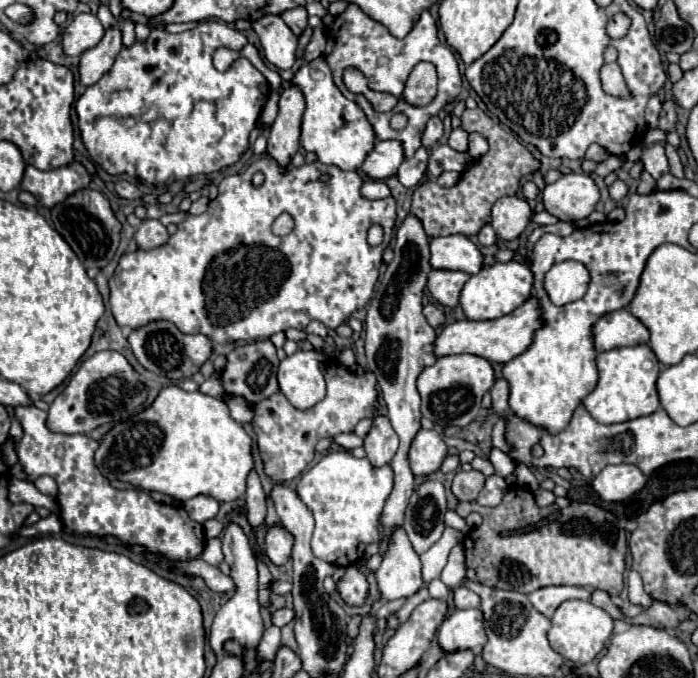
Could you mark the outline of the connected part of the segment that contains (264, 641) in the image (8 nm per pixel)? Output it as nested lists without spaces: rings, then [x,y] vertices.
[[[277,626],[267,628],[263,638],[261,638],[261,644],[257,646],[257,658],[273,660],[277,650],[279,650],[279,646],[281,646],[281,630]]]

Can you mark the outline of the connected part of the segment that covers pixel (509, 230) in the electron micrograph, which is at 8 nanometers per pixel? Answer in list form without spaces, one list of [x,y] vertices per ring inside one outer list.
[[[505,196],[493,204],[491,226],[501,240],[515,240],[529,224],[531,208],[525,198]]]

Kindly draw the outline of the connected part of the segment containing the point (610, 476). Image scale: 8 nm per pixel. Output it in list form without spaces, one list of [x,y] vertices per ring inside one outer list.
[[[633,464],[605,466],[601,474],[593,480],[595,492],[607,502],[619,502],[645,486],[643,472]]]

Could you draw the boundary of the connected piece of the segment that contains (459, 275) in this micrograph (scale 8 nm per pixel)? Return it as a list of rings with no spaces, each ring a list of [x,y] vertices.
[[[431,270],[429,280],[427,280],[427,288],[439,304],[455,308],[459,304],[459,294],[461,294],[461,290],[469,278],[471,276],[465,272]]]

